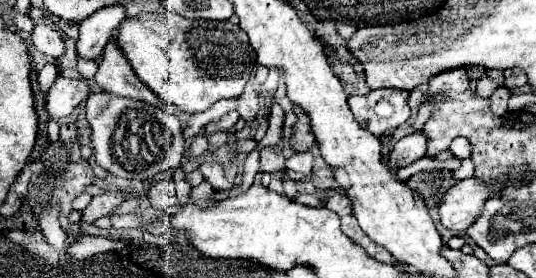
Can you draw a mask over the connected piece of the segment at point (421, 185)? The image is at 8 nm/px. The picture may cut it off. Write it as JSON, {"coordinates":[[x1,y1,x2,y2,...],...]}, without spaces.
{"coordinates":[[439,170,415,174,415,176,407,178,405,182,407,182,407,186,415,188,415,190,421,194,423,200,431,200,433,204,437,204,437,202,443,198,443,194,445,194,453,184,457,184,457,182,449,180,447,176,439,174]]}

